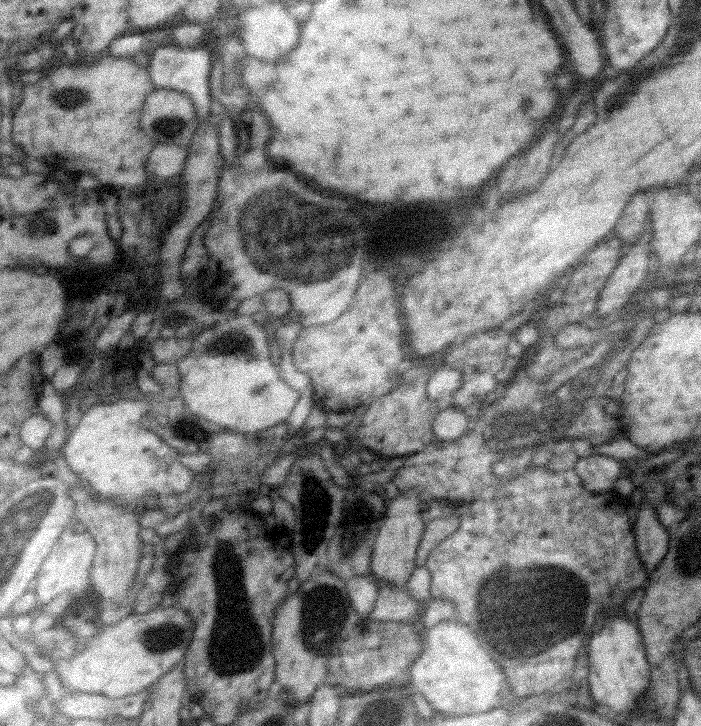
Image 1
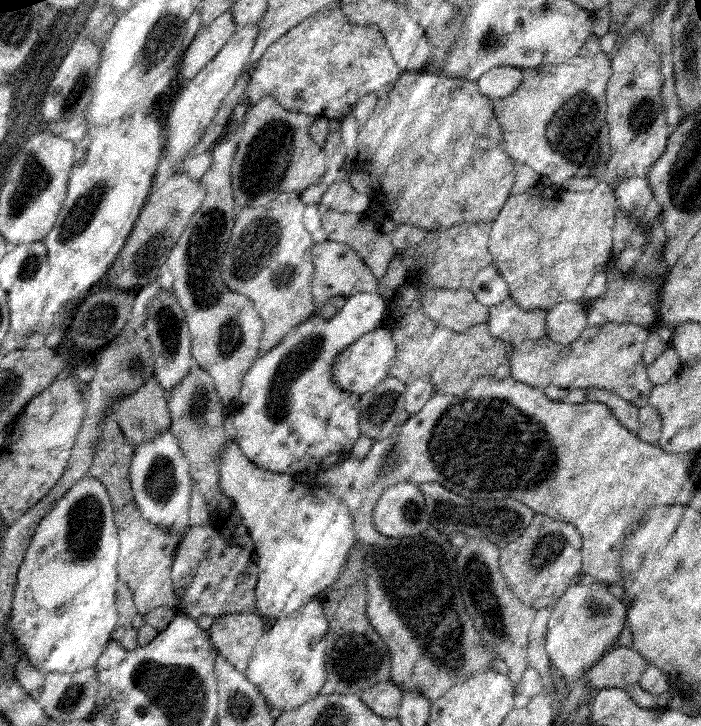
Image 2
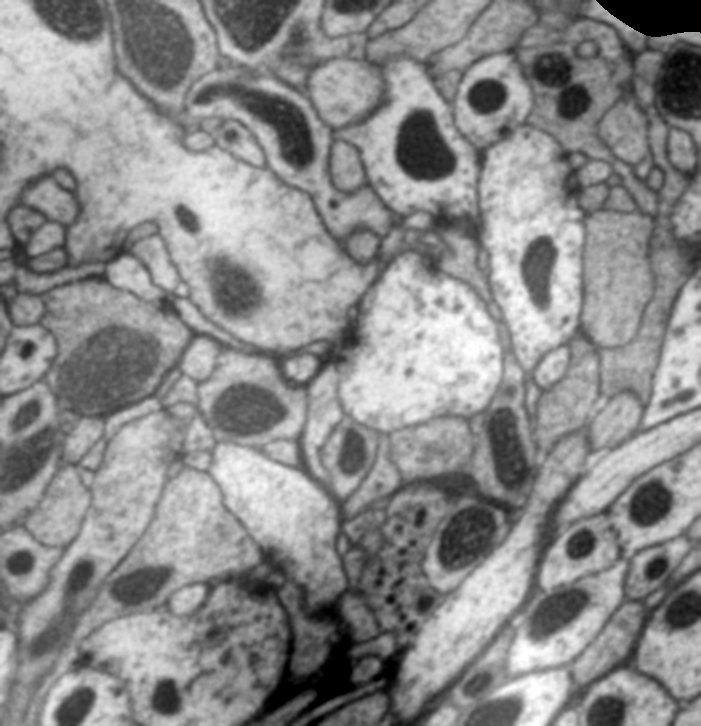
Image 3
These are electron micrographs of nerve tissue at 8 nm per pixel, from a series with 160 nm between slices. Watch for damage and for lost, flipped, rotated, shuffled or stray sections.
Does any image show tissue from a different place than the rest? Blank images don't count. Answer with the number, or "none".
1

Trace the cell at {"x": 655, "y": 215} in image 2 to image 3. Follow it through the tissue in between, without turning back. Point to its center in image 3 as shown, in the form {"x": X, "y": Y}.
{"x": 112, "y": 350}

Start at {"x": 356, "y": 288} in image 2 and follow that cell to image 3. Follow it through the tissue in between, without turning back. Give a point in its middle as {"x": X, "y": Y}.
{"x": 246, "y": 402}

